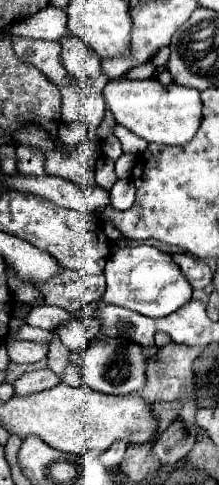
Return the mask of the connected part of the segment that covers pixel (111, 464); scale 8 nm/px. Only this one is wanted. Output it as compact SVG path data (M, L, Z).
M116 442L116 446L112 446L110 450L106 450L106 452L100 456L102 466L106 466L106 468L116 468L116 466L122 462L122 458L124 458L126 448L128 448L128 446L124 446L124 442Z

